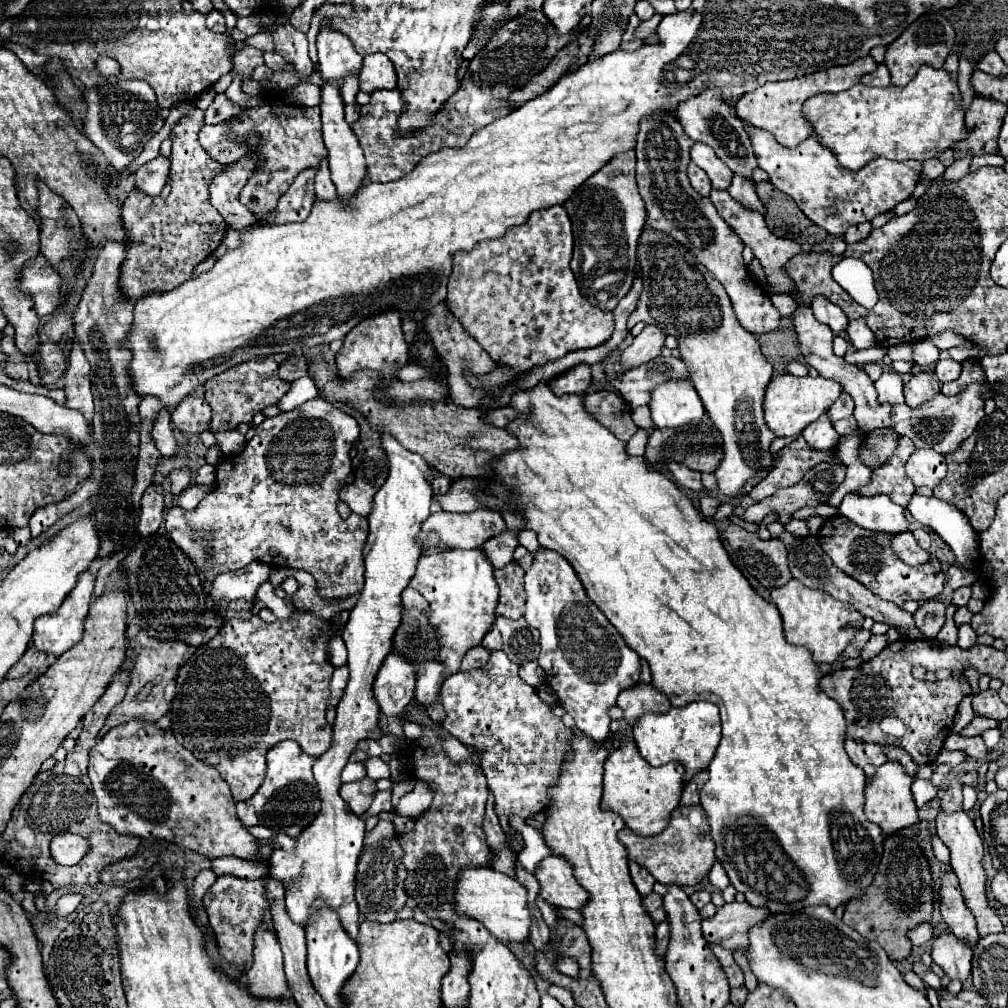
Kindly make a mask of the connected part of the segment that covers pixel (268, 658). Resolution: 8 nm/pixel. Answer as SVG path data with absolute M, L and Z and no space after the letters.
M295 611L295 617L291 617L291 619L277 619L275 623L265 623L257 615L251 617L249 621L231 619L231 621L223 623L223 627L217 631L217 635L209 643L203 643L201 647L197 647L195 653L191 655L191 659L179 671L179 675L177 675L177 695L175 695L173 703L171 703L173 735L197 759L201 759L203 763L215 767L221 773L221 777L229 783L235 801L247 801L249 797L253 797L257 793L257 789L261 787L261 783L265 779L265 771L267 771L265 755L279 741L283 741L283 739L295 739L295 741L299 741L301 749L305 753L313 755L313 757L323 755L331 747L331 725L325 719L325 709L327 709L327 701L329 701L329 681L331 681L331 675L333 675L333 665L327 663L327 645L329 645L329 639L335 633L337 633L337 629L329 621L319 619L319 617L313 617L309 613L301 613L301 611Z

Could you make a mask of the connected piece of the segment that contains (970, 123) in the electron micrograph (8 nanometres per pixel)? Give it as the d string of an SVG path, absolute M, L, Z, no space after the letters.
M975 97L969 111L965 113L965 127L969 129L969 135L951 145L955 161L967 155L979 157L997 153L997 137L1005 113L1005 105L997 105L997 101L987 101L985 97Z

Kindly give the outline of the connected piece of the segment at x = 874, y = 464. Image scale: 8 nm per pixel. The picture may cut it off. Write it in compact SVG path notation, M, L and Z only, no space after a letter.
M879 429L867 435L865 443L859 447L859 455L861 461L869 467L869 469L877 469L883 461L887 461L887 457L891 457L891 453L895 451L899 435L891 429Z

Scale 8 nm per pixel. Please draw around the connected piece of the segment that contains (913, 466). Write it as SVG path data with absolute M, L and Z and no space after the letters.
M915 449L915 453L905 463L907 477L913 481L915 487L935 487L943 481L947 473L945 457L929 451L929 449Z

